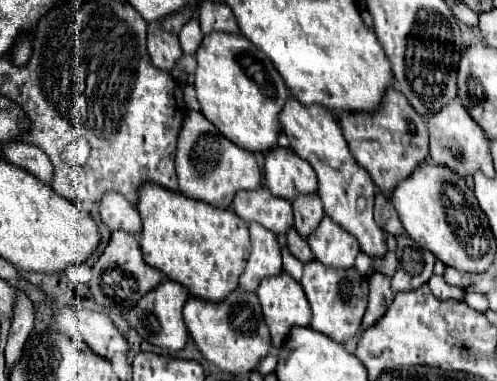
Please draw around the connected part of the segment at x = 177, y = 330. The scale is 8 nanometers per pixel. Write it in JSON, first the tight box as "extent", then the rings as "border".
{"extent":[127,281,189,351],"border":[[[163,281],[157,289],[153,289],[153,293],[147,293],[141,303],[137,303],[129,313],[127,313],[127,319],[129,319],[129,325],[149,343],[161,347],[161,349],[167,349],[167,351],[181,351],[185,347],[185,341],[187,341],[187,325],[183,321],[183,305],[185,301],[189,299],[189,291],[175,283],[175,281]]]}

